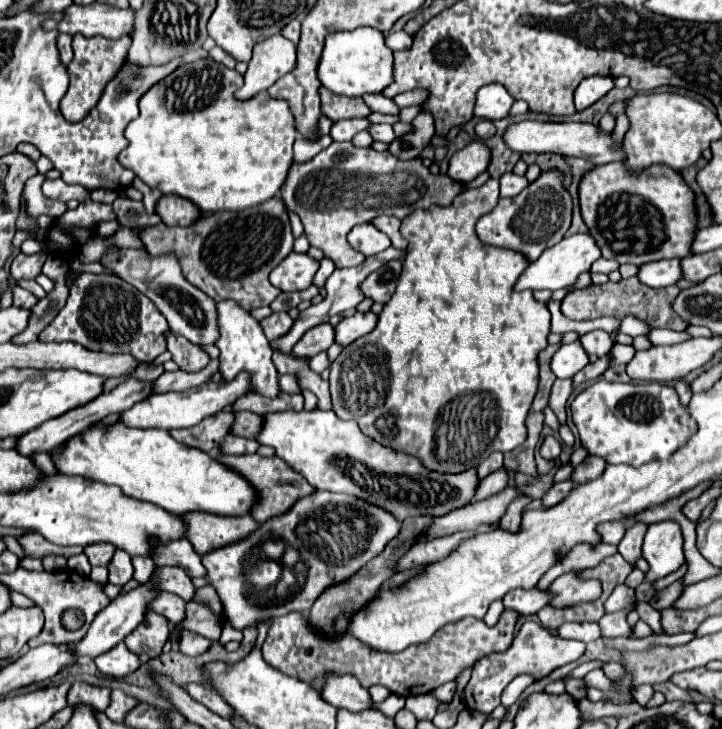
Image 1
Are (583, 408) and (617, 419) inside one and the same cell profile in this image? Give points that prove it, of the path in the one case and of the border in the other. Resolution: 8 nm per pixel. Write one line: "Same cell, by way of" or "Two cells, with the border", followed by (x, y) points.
Same cell, by way of (590, 409), (597, 417)

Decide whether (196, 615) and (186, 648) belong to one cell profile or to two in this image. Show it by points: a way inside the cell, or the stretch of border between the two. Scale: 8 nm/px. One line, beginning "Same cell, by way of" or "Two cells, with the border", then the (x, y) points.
Two cells, with the border (177, 648), (182, 631), (193, 631), (199, 634), (199, 636), (212, 640), (212, 642)

